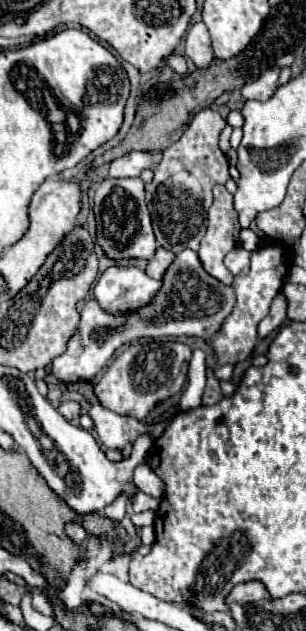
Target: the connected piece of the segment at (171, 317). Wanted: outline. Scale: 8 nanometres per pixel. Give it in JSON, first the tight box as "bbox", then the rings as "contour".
{"bbox":[51,250,235,384],"contour":[[[183,250],[181,254],[177,254],[175,262],[165,272],[163,286],[155,296],[155,300],[143,310],[133,312],[131,316],[111,316],[105,310],[101,310],[95,300],[89,300],[81,310],[81,324],[77,334],[69,340],[67,352],[53,360],[51,374],[65,384],[77,380],[91,380],[95,374],[103,370],[103,366],[109,362],[109,358],[115,354],[117,348],[135,342],[139,338],[197,336],[205,340],[221,328],[223,320],[229,316],[233,306],[235,306],[233,288],[231,286],[225,288],[219,280],[211,278],[203,270],[197,252]]]}

